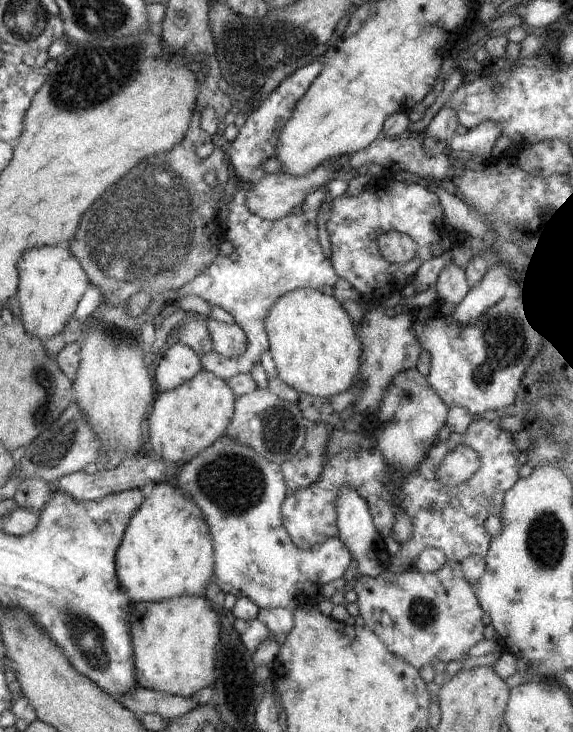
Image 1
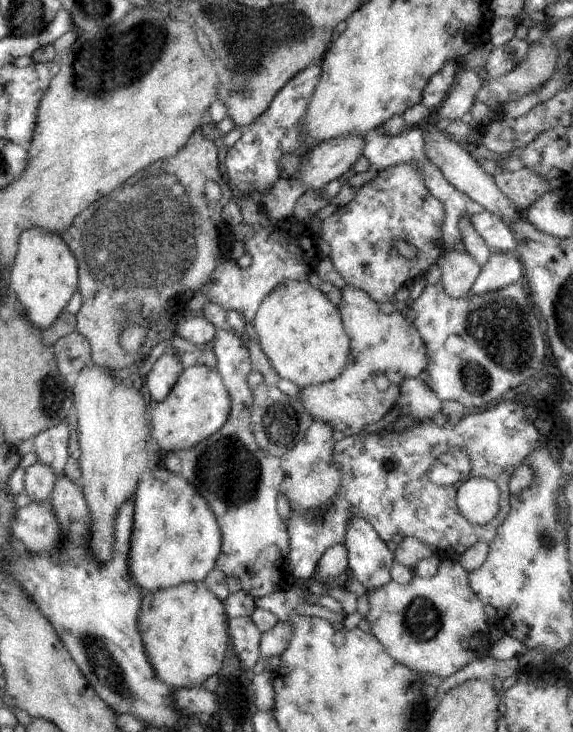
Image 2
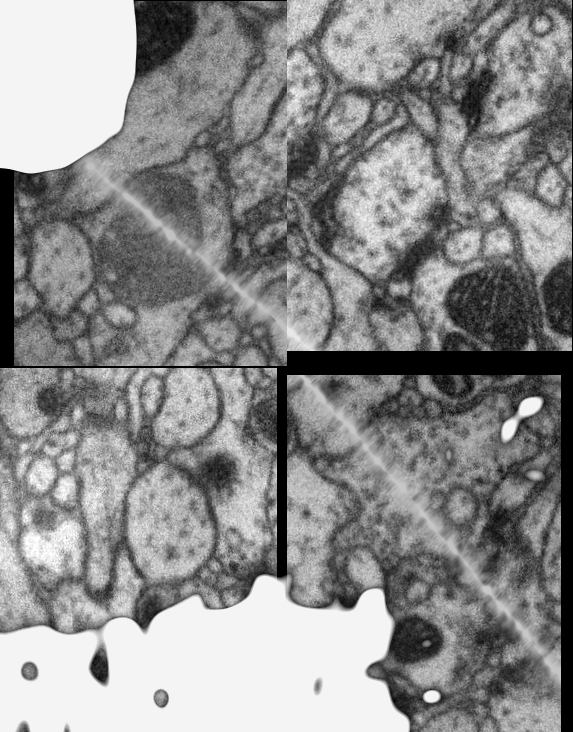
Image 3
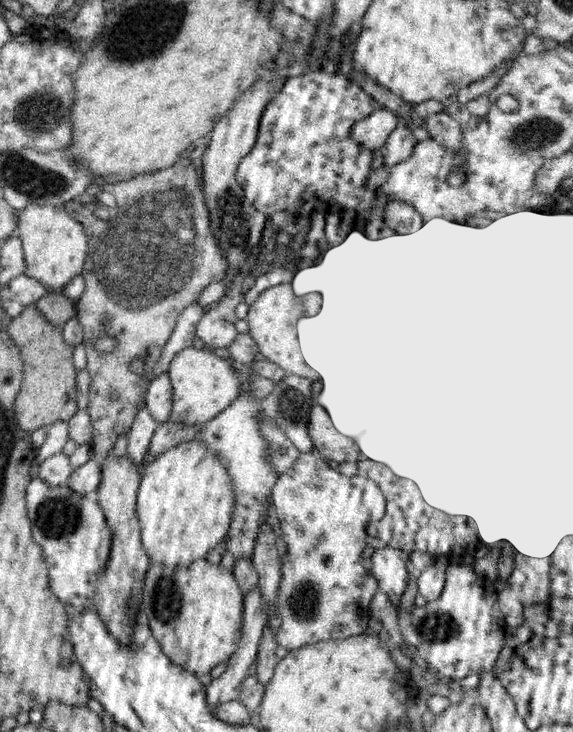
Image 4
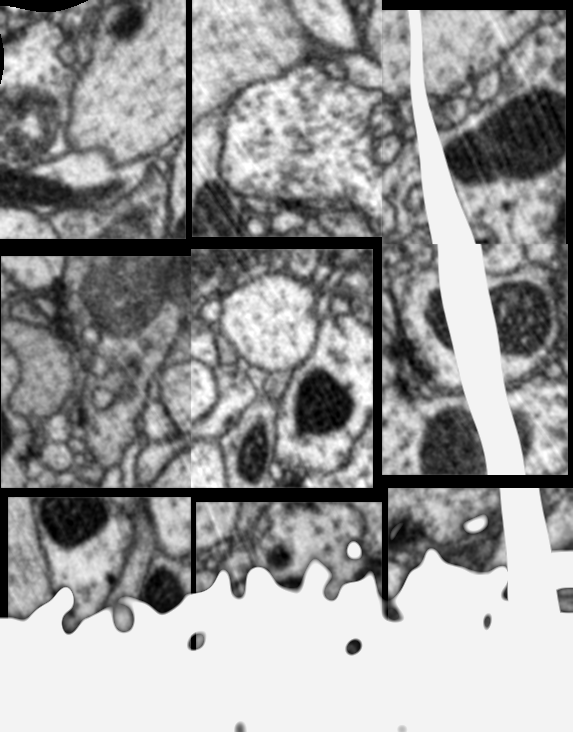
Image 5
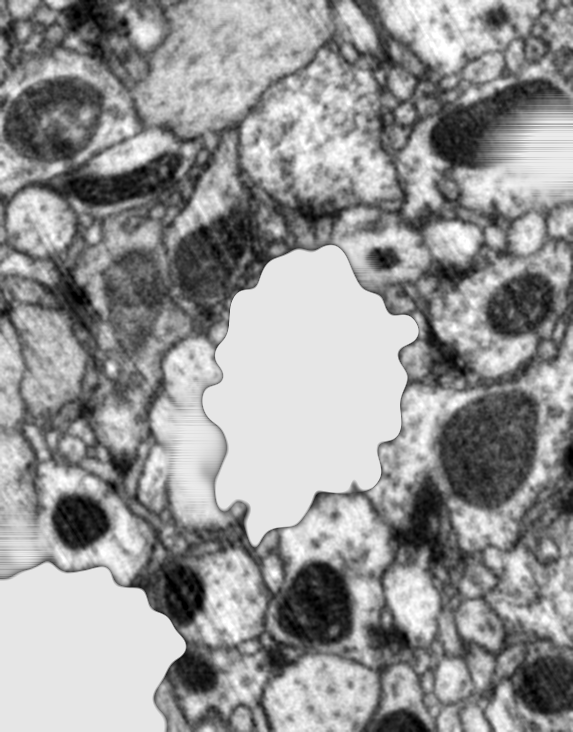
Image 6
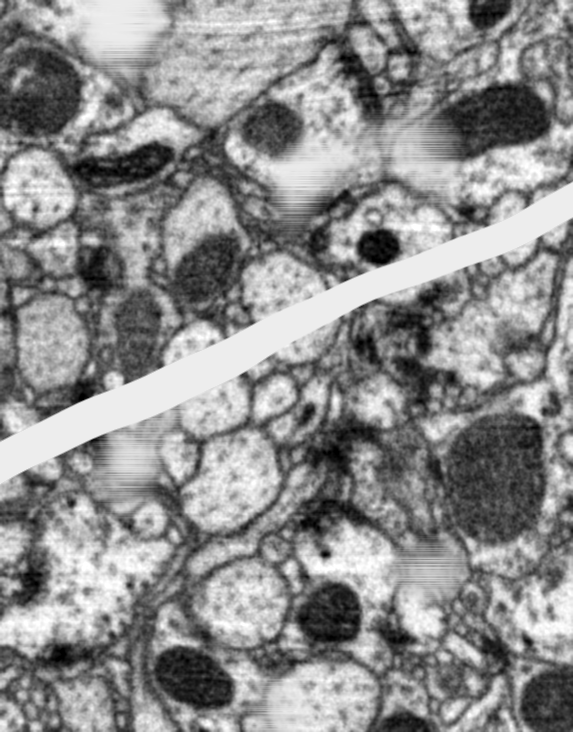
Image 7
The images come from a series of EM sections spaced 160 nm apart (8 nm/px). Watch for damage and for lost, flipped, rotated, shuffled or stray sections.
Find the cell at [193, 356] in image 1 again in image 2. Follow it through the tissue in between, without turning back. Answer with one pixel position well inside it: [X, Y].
[160, 379]

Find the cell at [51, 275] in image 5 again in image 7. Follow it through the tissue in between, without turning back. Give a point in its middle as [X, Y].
[35, 190]

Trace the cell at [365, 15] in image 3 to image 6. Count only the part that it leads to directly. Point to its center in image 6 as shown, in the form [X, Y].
[446, 11]

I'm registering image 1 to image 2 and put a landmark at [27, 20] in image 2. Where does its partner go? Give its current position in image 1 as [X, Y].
[27, 20]

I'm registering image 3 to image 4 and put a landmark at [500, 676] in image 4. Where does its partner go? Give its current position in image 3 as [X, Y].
[484, 699]

